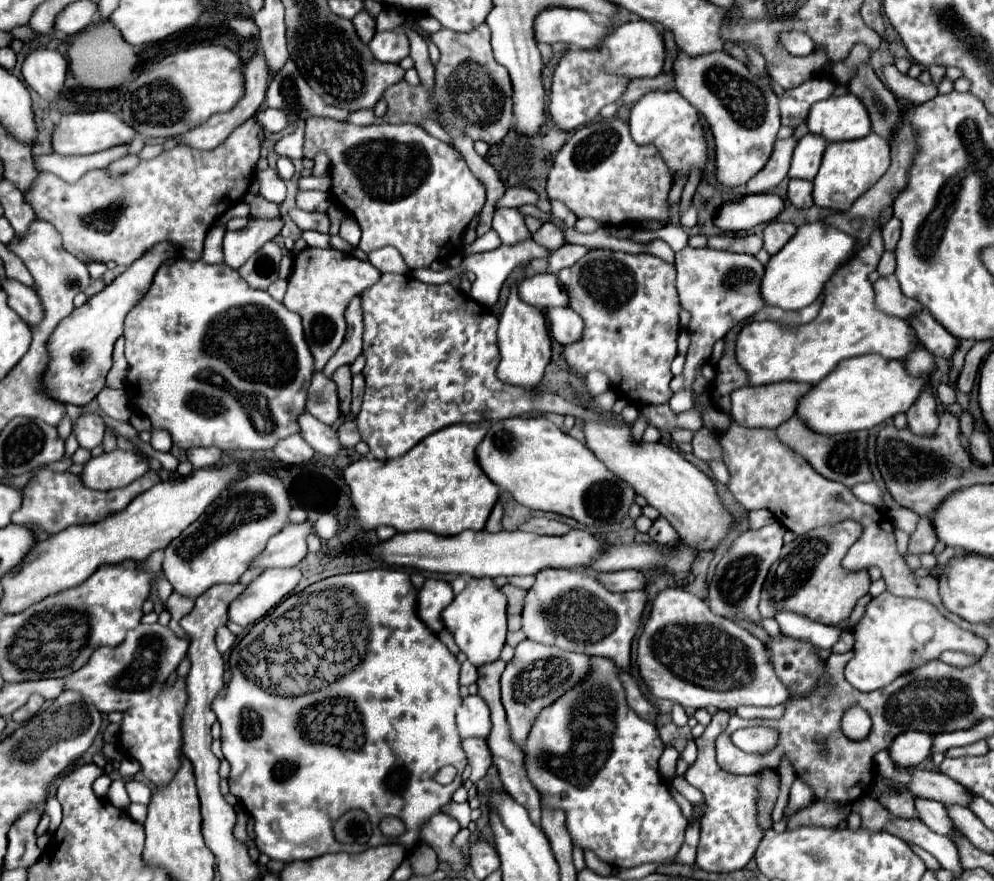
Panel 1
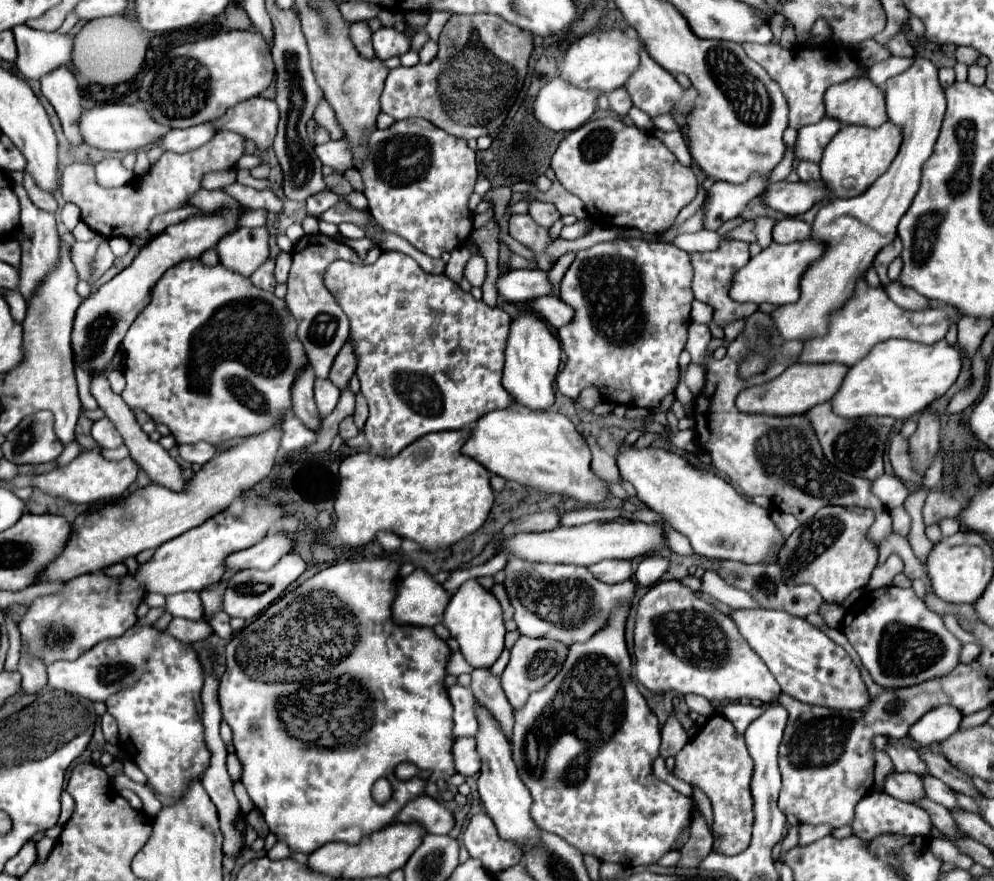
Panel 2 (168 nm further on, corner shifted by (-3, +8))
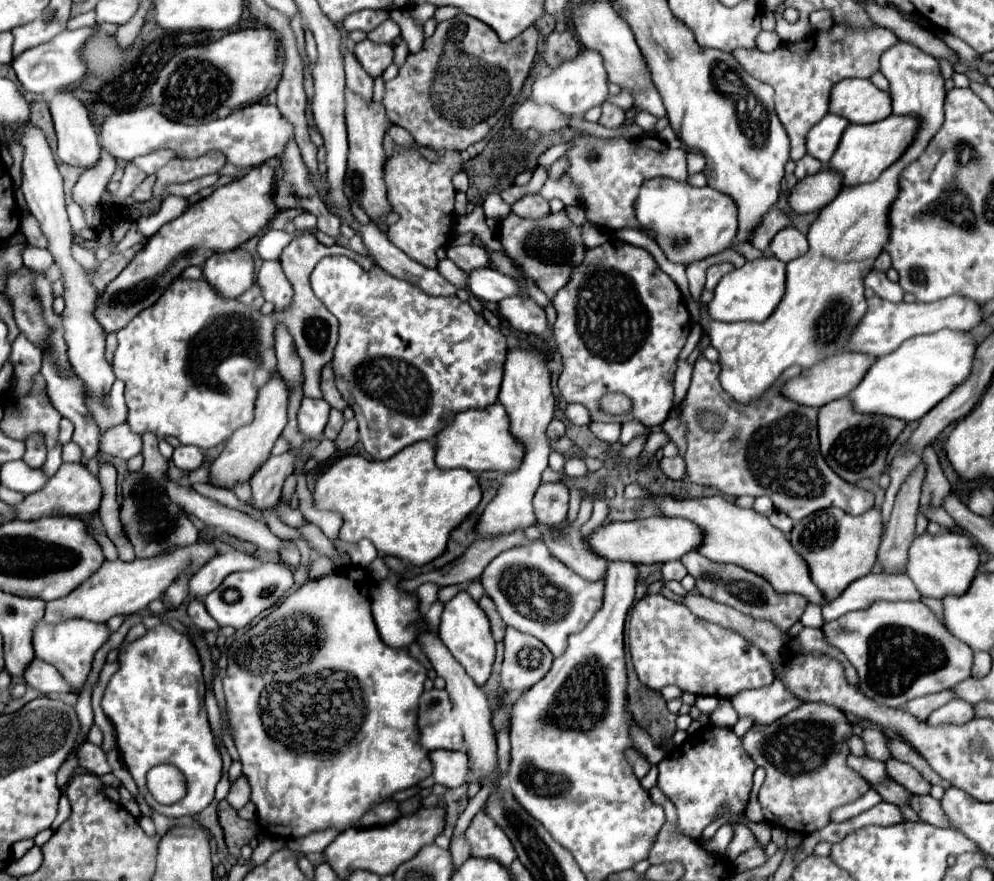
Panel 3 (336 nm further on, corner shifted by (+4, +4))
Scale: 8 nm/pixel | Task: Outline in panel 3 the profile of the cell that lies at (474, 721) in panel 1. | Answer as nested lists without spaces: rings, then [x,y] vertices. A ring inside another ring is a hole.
[[[425,690],[419,698],[417,712],[419,726],[419,744],[427,752],[445,748],[445,750],[461,750],[463,748],[463,732],[455,724],[451,714],[451,702],[445,690]]]

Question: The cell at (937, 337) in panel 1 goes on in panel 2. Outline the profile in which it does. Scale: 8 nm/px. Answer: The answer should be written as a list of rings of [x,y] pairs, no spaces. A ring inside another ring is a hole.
[[[890,282],[886,286],[886,292],[888,296],[898,304],[902,306],[904,310],[910,310],[910,312],[920,312],[924,308],[928,308],[928,300],[924,296],[920,296],[918,292],[910,290],[910,288],[902,288],[898,282]]]

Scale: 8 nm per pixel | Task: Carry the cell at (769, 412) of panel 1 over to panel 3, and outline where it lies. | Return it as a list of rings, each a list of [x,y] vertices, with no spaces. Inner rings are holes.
[[[841,352],[839,356],[831,356],[831,360],[823,360],[823,364],[817,364],[815,368],[803,370],[799,378],[793,378],[791,382],[787,382],[783,386],[783,392],[787,392],[787,396],[791,396],[791,400],[797,400],[797,404],[821,408],[823,404],[827,404],[831,400],[849,396],[849,392],[859,386],[859,382],[863,380],[863,376],[867,374],[867,370],[871,368],[871,364],[875,360],[877,358],[871,354]]]

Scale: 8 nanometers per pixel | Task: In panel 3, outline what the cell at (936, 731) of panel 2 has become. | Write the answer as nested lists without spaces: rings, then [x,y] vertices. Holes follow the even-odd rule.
[[[953,698],[945,706],[937,708],[929,718],[927,724],[965,724],[967,720],[975,718],[975,708],[971,702]]]

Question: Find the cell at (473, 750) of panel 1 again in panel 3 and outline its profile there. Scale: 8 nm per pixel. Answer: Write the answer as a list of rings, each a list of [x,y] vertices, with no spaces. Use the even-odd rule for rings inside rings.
[[[429,752],[433,764],[433,780],[445,788],[459,788],[467,778],[467,756],[465,752]]]

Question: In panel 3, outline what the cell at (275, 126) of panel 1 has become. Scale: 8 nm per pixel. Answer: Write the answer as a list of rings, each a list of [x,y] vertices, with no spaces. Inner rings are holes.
[[[251,104],[231,112],[227,118],[211,120],[207,124],[179,124],[163,116],[157,108],[136,108],[123,114],[109,116],[101,126],[101,146],[111,152],[115,158],[131,162],[137,156],[155,152],[155,150],[173,150],[177,158],[199,158],[211,150],[225,154],[227,162],[239,168],[259,166],[261,162],[275,158],[283,152],[285,144],[293,138],[293,124],[287,122],[277,106],[271,104]]]

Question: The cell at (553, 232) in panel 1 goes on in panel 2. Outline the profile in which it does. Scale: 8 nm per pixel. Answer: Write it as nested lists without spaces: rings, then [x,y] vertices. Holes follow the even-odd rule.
[[[534,200],[530,202],[530,212],[528,212],[536,224],[544,226],[544,228],[550,228],[558,218],[560,218],[560,212],[556,210],[554,204],[548,204],[548,202],[540,202],[540,200]]]

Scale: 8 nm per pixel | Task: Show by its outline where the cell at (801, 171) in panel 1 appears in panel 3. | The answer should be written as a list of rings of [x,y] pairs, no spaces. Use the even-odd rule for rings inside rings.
[[[827,114],[807,134],[807,154],[817,158],[819,162],[827,164],[831,160],[833,152],[837,150],[837,144],[847,126],[849,126],[849,122],[843,116]]]

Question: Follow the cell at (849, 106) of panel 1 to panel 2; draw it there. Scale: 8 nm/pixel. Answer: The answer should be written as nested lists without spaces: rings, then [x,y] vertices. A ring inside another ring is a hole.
[[[868,78],[834,84],[824,94],[826,116],[842,124],[878,128],[886,122],[884,92]]]

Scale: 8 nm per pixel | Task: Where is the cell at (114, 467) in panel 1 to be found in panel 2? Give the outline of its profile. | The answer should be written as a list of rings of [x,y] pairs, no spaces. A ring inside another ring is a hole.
[[[84,450],[78,458],[74,458],[64,468],[56,468],[40,476],[16,476],[10,480],[10,484],[12,486],[38,486],[42,492],[50,496],[86,504],[86,502],[100,502],[104,498],[110,500],[110,498],[122,496],[130,488],[130,484],[136,480],[136,476],[138,476],[138,464],[130,456],[124,460],[112,462],[112,460],[106,460],[102,454],[98,454],[98,450]]]

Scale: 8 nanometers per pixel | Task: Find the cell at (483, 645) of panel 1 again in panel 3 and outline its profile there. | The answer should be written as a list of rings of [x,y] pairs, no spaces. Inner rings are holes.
[[[459,592],[455,598],[451,598],[445,604],[441,626],[439,626],[439,636],[443,644],[447,644],[455,660],[467,670],[471,680],[479,686],[485,686],[485,682],[491,676],[493,662],[495,662],[495,638],[491,636],[487,616],[483,616],[483,610],[477,606],[477,602],[467,592]]]

